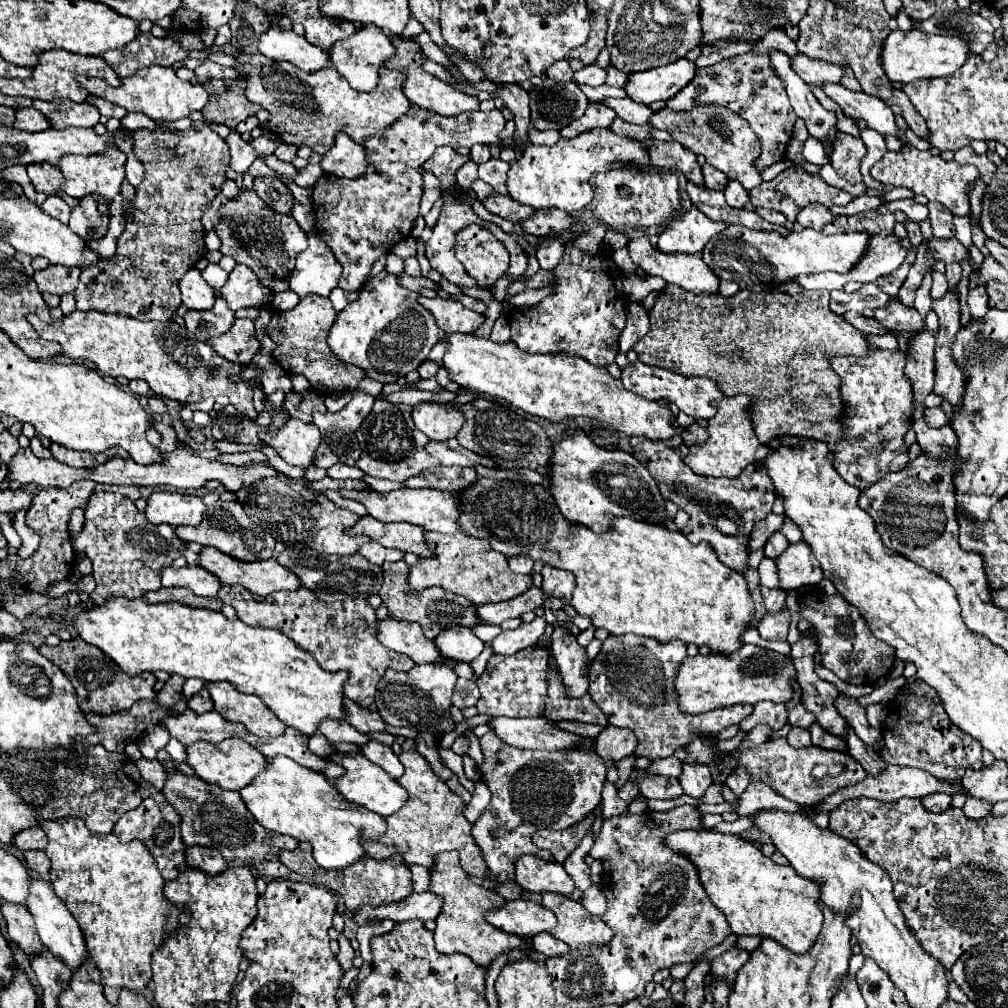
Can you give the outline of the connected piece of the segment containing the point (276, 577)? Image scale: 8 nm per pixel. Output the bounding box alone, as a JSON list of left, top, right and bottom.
[199,547,303,597]

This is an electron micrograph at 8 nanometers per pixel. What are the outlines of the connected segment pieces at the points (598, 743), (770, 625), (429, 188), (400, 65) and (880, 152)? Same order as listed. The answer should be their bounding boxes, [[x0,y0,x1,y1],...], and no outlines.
[[595,725,637,761],[757,605,791,641],[421,173,441,215],[387,37,427,71],[861,127,887,189]]

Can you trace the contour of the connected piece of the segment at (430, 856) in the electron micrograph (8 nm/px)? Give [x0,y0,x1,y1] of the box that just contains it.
[367,751,489,877]

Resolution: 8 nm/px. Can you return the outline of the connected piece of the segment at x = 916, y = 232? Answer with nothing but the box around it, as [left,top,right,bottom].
[904,220,923,248]

